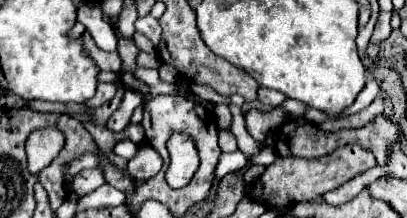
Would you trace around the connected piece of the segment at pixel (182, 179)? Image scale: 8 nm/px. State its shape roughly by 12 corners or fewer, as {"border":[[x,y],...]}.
{"border":[[172,133],[166,183],[186,187],[200,165],[194,139]]}

